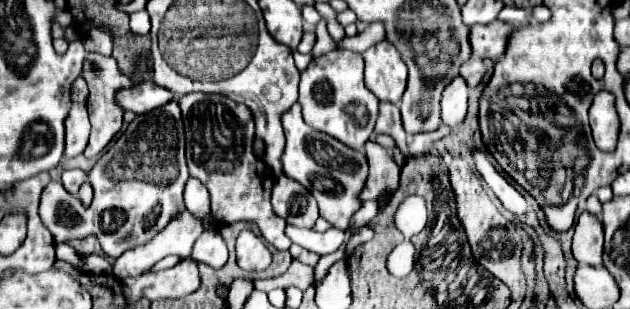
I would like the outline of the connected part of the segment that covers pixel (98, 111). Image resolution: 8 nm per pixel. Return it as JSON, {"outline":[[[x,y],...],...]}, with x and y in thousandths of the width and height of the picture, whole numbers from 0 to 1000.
{"outline":[[[146,175],[146,188],[152,188],[152,201],[159,201],[159,239],[140,239],[140,227],[130,227],[130,252],[140,265],[143,285],[143,311],[140,311],[140,369],[143,369],[143,401],[146,401],[146,427],[143,427],[143,460],[137,472],[133,505],[137,511],[149,511],[152,498],[159,498],[168,466],[190,427],[194,414],[194,388],[197,388],[197,350],[190,337],[184,337],[184,298],[190,285],[203,285],[213,278],[206,265],[206,252],[200,239],[190,233],[184,194],[178,181],[159,181],[159,175]]]}

